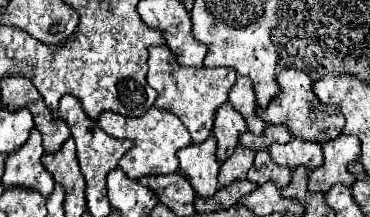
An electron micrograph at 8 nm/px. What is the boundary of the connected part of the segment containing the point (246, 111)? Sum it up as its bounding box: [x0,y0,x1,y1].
[229,76,265,136]

